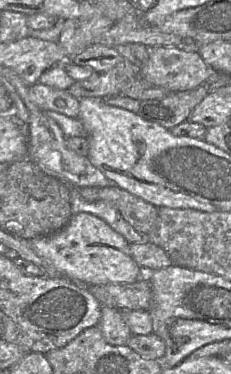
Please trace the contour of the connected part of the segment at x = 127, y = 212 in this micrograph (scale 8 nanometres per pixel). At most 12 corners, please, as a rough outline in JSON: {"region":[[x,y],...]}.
{"region":[[114,184],[82,187],[87,202],[114,207],[142,235],[157,207]]}

